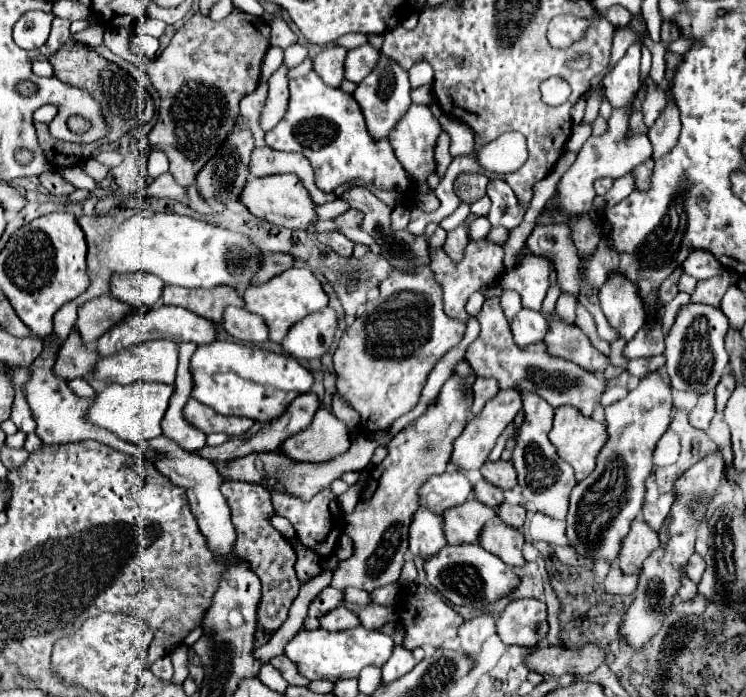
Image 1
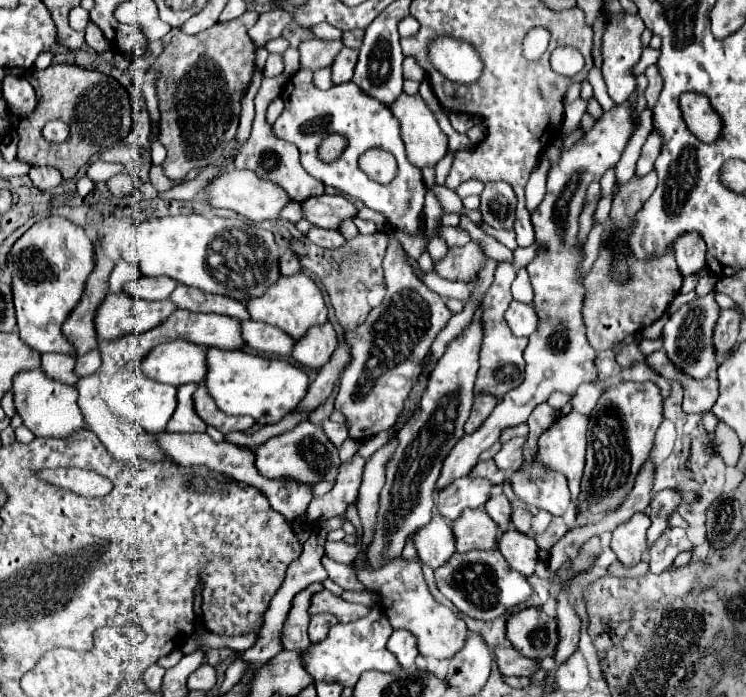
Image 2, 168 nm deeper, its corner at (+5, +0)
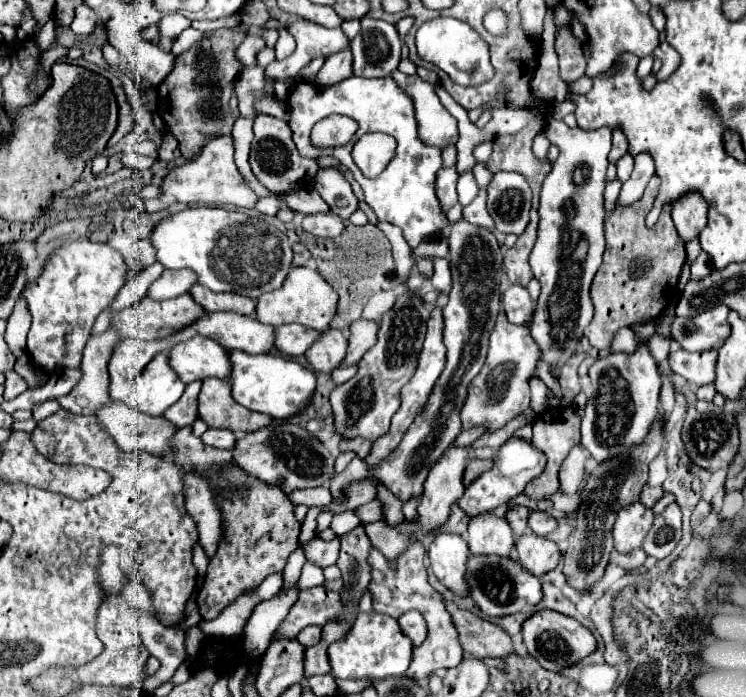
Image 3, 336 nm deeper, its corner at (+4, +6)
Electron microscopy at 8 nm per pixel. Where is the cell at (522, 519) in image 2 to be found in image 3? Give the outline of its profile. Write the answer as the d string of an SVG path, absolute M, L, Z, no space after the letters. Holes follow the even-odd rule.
M530 511L528 525L530 525L530 529L532 529L536 535L546 537L546 535L550 535L550 533L558 527L558 521L556 521L552 515L544 513L544 511Z

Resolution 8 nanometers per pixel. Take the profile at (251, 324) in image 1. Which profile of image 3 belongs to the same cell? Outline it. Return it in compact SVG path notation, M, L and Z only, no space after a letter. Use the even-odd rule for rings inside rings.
M280 325L276 327L276 347L284 355L298 357L304 355L320 335L320 331L308 329L306 325Z

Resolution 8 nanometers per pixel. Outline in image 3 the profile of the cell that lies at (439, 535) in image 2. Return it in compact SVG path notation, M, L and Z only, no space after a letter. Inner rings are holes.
M438 533L430 545L428 559L438 581L458 597L470 597L466 581L466 561L470 549L464 537L454 533Z

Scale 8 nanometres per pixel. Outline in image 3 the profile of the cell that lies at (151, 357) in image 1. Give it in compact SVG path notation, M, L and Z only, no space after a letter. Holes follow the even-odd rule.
M196 335L188 341L180 341L178 345L174 345L170 355L170 367L184 383L204 381L208 377L228 379L228 353L230 351L226 351L214 339Z

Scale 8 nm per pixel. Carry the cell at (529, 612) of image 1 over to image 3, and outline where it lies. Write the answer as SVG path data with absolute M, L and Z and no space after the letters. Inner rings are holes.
M542 609L534 613L530 619L526 619L522 627L522 635L524 635L524 645L528 649L528 655L534 657L544 669L556 673L576 665L578 661L582 661L584 657L596 651L596 639L590 629L580 625L576 619L570 619L562 613L552 613L548 609Z

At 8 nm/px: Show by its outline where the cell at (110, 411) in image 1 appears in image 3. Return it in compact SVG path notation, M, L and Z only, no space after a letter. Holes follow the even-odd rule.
M160 351L138 377L126 405L146 415L160 417L182 397L184 387L186 385L180 381L180 377L176 377L176 373L172 373L172 367L168 365L168 351Z

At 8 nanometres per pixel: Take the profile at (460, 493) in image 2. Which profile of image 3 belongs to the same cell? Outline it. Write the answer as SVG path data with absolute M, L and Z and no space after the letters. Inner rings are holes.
M510 437L500 449L498 455L494 457L494 467L486 473L482 473L474 483L470 483L464 491L464 497L458 501L458 505L470 515L480 515L486 511L494 511L500 505L510 503L516 495L524 491L524 487L536 479L544 471L546 459L544 453L540 453L530 441L520 439L520 437Z

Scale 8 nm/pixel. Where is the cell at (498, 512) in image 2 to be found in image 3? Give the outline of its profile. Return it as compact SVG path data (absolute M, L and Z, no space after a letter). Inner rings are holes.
M512 507L508 513L506 513L506 519L514 531L516 537L522 537L524 531L528 529L528 509L526 507Z

